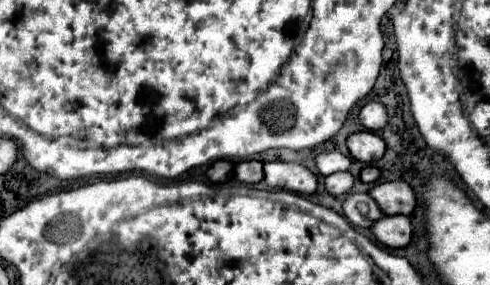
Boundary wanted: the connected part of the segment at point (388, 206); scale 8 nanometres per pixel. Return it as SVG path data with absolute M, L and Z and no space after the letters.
M394 180L394 182L384 182L384 184L376 184L370 190L370 196L378 202L380 210L388 216L396 216L396 214L412 214L416 208L416 196L414 190L410 188L408 182L404 180Z

